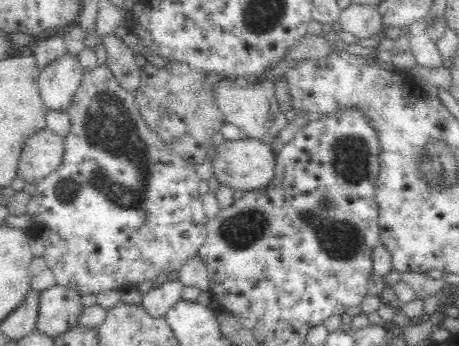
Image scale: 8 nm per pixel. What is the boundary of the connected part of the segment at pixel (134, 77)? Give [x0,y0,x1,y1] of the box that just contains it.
[99,32,140,93]

